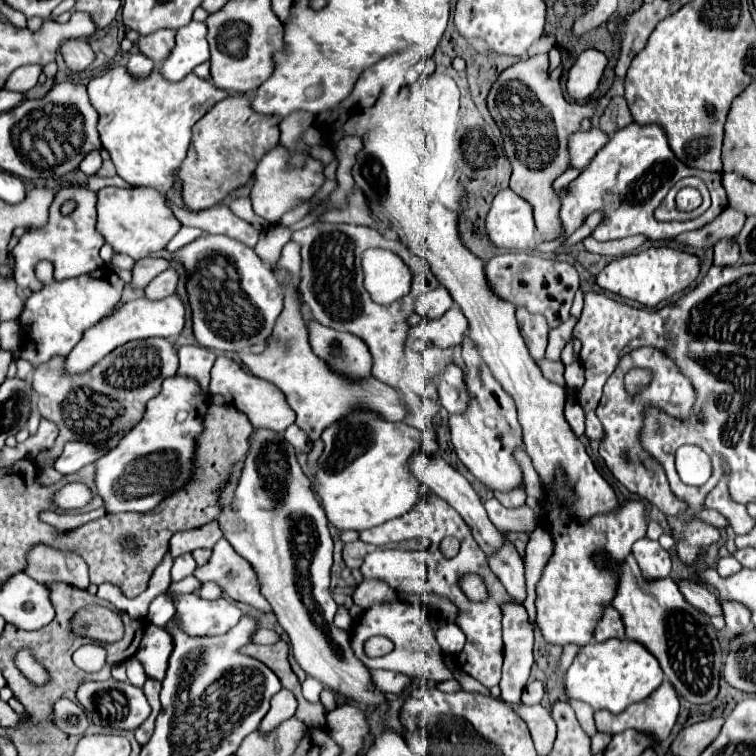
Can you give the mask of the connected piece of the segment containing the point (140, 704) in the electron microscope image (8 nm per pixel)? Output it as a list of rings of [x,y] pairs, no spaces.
[[[108,679],[104,683],[84,683],[76,691],[76,699],[90,713],[94,725],[112,727],[112,729],[120,729],[120,731],[138,729],[152,711],[142,689],[138,689],[130,683],[120,683],[116,679]]]

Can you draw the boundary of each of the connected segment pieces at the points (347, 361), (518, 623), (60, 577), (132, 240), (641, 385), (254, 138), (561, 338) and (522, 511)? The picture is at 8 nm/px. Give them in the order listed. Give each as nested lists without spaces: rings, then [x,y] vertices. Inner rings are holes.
[[[310,321],[308,327],[312,351],[330,367],[352,379],[362,379],[364,375],[370,375],[372,355],[362,339],[350,333],[324,327],[318,321]]]
[[[506,603],[502,607],[504,629],[504,667],[502,667],[502,699],[512,705],[520,705],[522,689],[530,677],[534,633],[528,623],[526,609],[522,605]]]
[[[44,543],[32,547],[26,555],[24,573],[38,583],[66,581],[74,587],[88,589],[88,565],[82,557],[70,551],[60,551],[56,547],[48,547]]]
[[[104,187],[98,191],[96,201],[98,211],[98,231],[104,235],[106,243],[114,247],[116,253],[130,255],[132,259],[142,259],[152,253],[164,251],[168,241],[180,231],[180,221],[172,215],[166,205],[166,197],[150,187],[136,189],[120,189],[120,187]]]
[[[632,369],[624,379],[624,383],[630,385],[628,395],[636,395],[636,393],[644,391],[650,385],[650,381],[652,381],[652,373],[648,369]]]
[[[234,95],[216,103],[192,129],[192,143],[188,155],[178,169],[182,181],[182,203],[188,211],[210,209],[222,203],[234,189],[244,187],[258,161],[276,147],[280,139],[280,119],[252,111],[248,99]]]
[[[570,317],[568,321],[564,321],[560,327],[552,329],[548,335],[548,349],[546,349],[546,359],[552,361],[560,361],[560,351],[564,349],[564,345],[568,343],[568,339],[572,337],[572,329],[576,325],[576,319]]]
[[[488,499],[484,503],[490,521],[504,533],[532,533],[536,529],[534,511],[524,503],[524,507],[504,507],[498,499]]]

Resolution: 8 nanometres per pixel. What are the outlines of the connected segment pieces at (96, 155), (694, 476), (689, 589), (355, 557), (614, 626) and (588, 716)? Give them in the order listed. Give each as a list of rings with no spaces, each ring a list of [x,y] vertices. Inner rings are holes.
[[[92,151],[92,153],[88,153],[86,157],[84,157],[84,161],[80,163],[80,171],[82,173],[86,173],[86,175],[94,175],[98,169],[100,169],[100,165],[102,165],[102,157],[100,157],[100,151]]]
[[[684,445],[676,451],[676,471],[686,485],[700,487],[710,479],[710,457],[696,445]]]
[[[680,581],[678,587],[680,587],[682,595],[688,599],[688,603],[692,603],[696,609],[704,611],[710,617],[722,615],[722,605],[718,603],[716,595],[712,595],[704,585],[700,585],[696,581]]]
[[[354,541],[354,543],[346,543],[344,545],[344,551],[342,551],[342,557],[344,557],[344,563],[350,567],[350,569],[358,569],[364,561],[364,557],[374,551],[376,547],[368,545],[368,543],[362,543],[362,541]]]
[[[606,607],[602,621],[596,625],[594,639],[596,641],[606,641],[606,639],[624,639],[624,623],[620,619],[620,613],[614,607]]]
[[[568,699],[568,703],[572,705],[572,709],[576,711],[576,717],[578,717],[578,721],[580,721],[580,725],[584,727],[584,731],[592,737],[594,733],[596,733],[596,727],[594,727],[594,709],[590,709],[586,703],[580,703],[580,701],[570,701]]]

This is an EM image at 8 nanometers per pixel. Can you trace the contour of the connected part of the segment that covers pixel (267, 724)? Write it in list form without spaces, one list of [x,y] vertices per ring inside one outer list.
[[[288,689],[278,691],[278,693],[272,697],[272,707],[270,707],[270,711],[266,713],[266,717],[262,719],[258,731],[260,731],[262,735],[268,735],[270,731],[276,729],[276,725],[280,725],[280,723],[284,723],[286,719],[290,719],[290,717],[294,715],[294,711],[296,711],[296,699],[294,699],[294,695],[292,695]]]

